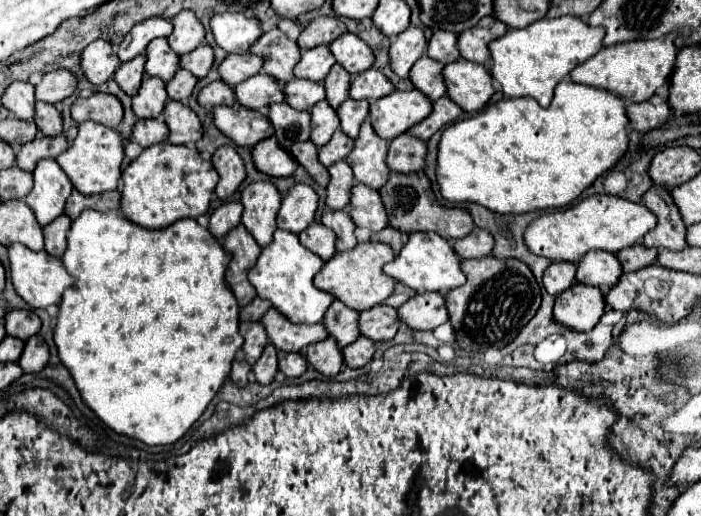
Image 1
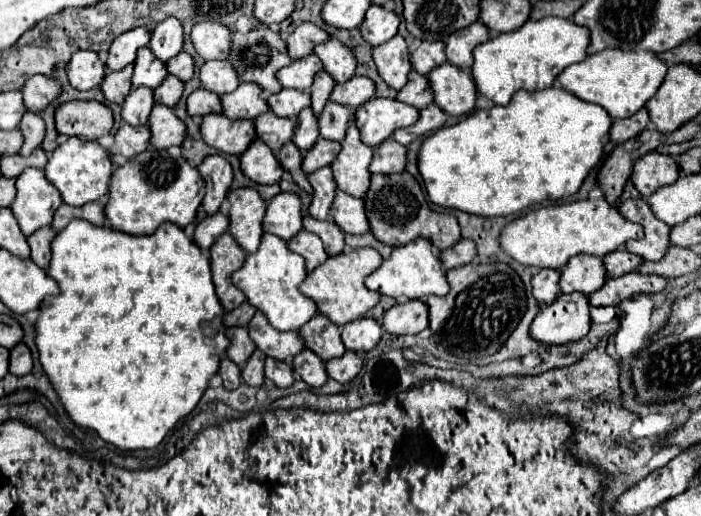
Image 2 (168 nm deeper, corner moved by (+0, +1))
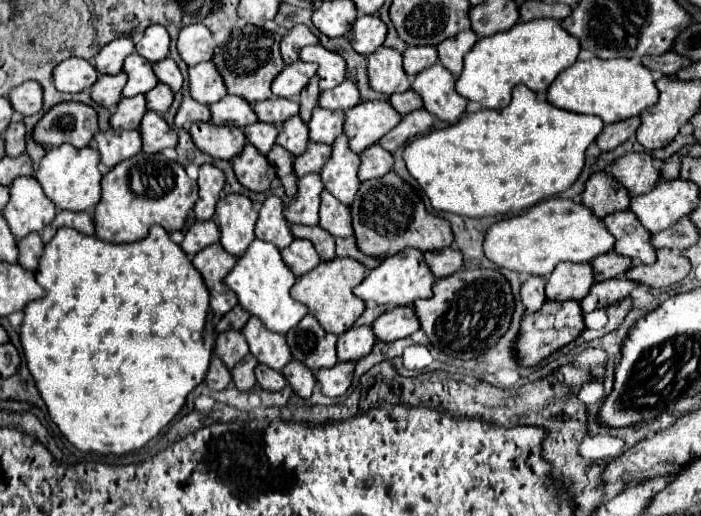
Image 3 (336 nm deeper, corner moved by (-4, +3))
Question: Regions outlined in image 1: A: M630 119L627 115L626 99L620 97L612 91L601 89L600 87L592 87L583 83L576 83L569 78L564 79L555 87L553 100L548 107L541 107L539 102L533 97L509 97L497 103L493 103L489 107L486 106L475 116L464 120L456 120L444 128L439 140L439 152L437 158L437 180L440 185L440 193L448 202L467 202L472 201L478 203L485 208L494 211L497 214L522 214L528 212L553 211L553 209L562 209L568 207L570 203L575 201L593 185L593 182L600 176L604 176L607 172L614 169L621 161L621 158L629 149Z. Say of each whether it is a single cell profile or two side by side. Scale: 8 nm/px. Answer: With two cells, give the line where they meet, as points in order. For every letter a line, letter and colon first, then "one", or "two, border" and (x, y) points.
A: one

